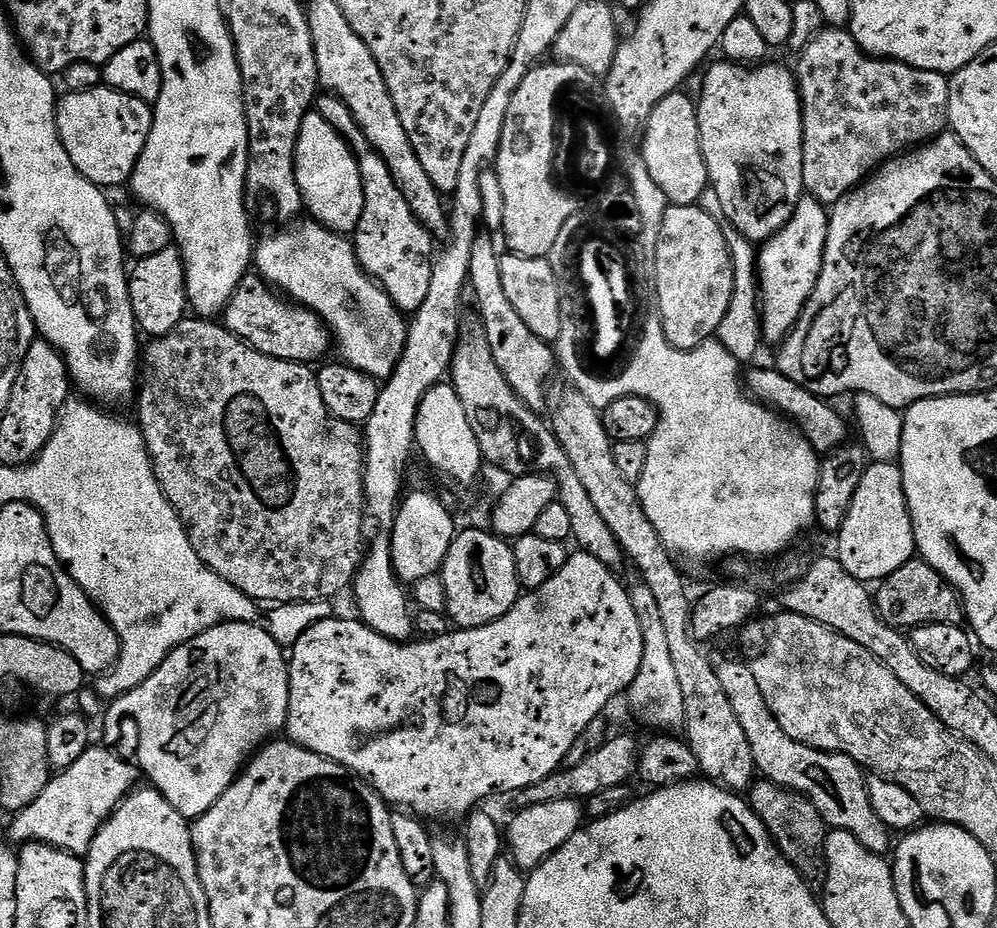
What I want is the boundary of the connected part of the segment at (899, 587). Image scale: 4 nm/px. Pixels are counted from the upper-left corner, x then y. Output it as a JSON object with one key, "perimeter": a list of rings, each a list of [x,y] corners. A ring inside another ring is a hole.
{"perimeter":[[[908,560],[906,566],[898,566],[894,574],[879,581],[877,588],[880,588],[874,592],[877,613],[891,628],[911,630],[927,624],[965,623],[964,605],[960,595],[925,560]]]}

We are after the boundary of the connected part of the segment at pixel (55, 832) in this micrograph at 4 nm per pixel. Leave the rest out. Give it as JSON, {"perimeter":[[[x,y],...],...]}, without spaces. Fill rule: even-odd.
{"perimeter":[[[90,746],[78,762],[57,771],[34,802],[11,817],[12,836],[17,845],[39,842],[61,848],[63,852],[73,852],[81,858],[87,857],[100,825],[138,784],[138,768],[131,759],[115,756],[111,747],[99,747]]]}

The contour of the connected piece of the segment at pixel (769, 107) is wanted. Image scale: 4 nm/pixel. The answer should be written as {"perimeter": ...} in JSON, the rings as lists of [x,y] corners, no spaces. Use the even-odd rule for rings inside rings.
{"perimeter":[[[731,62],[709,63],[708,73],[704,76],[704,85],[700,88],[696,113],[698,114],[698,134],[702,142],[702,158],[706,162],[708,171],[708,183],[718,192],[719,201],[722,202],[723,213],[729,225],[733,224],[741,237],[751,242],[763,242],[769,240],[794,214],[801,196],[805,195],[804,175],[802,174],[802,106],[800,105],[800,89],[796,86],[796,77],[791,67],[783,68],[780,64],[765,62],[755,66],[733,64]]]}

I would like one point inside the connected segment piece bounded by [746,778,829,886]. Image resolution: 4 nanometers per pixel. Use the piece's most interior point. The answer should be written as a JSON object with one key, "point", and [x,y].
{"point":[798,830]}

